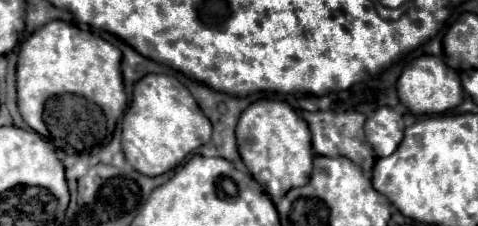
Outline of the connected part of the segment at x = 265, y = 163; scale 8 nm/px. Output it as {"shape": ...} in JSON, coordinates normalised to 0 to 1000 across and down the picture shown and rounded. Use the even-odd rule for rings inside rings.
{"shape":[[[544,438],[506,491],[494,553],[498,668],[548,836],[569,872],[590,872],[615,827],[636,827],[653,765],[653,597],[644,544],[619,509],[619,491],[594,447]],[[556,748],[556,765],[544,765]]]}

